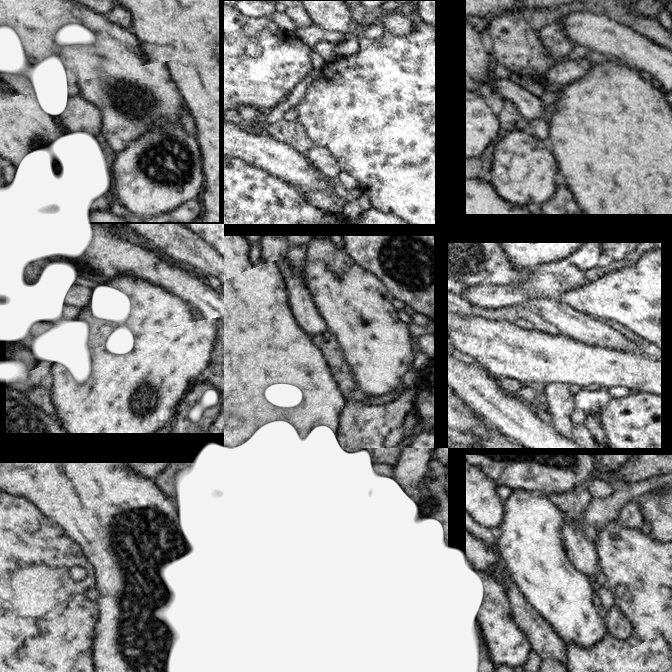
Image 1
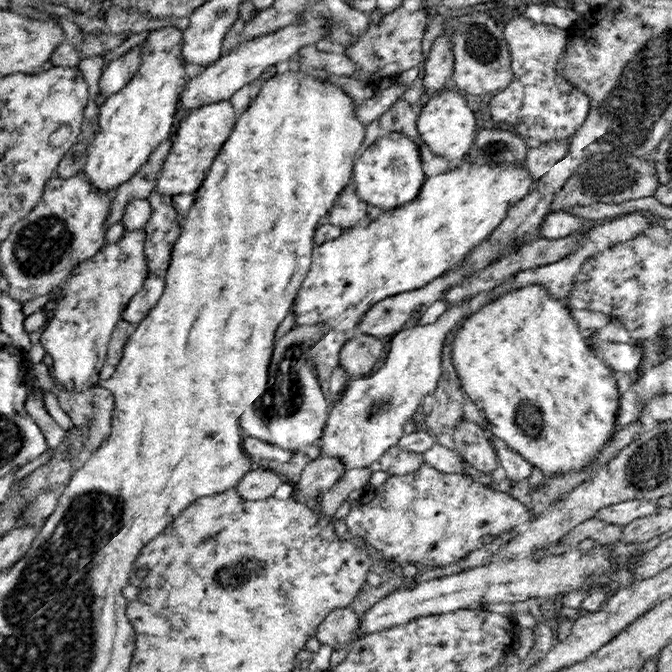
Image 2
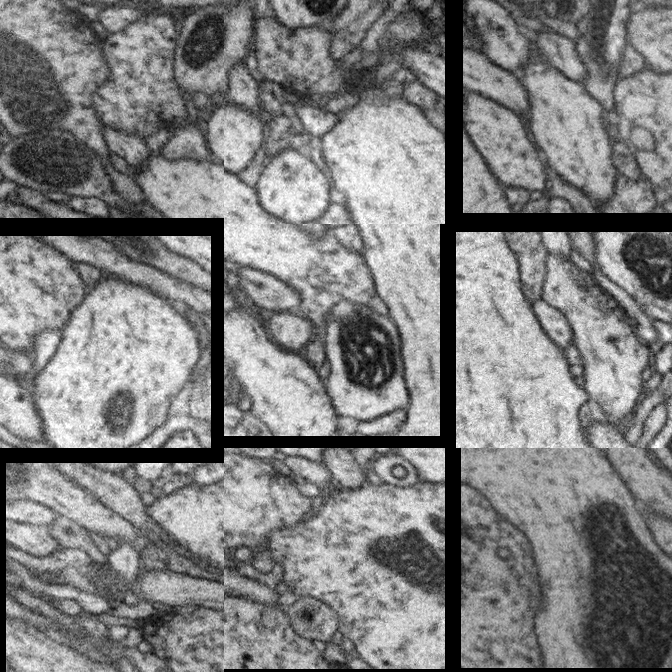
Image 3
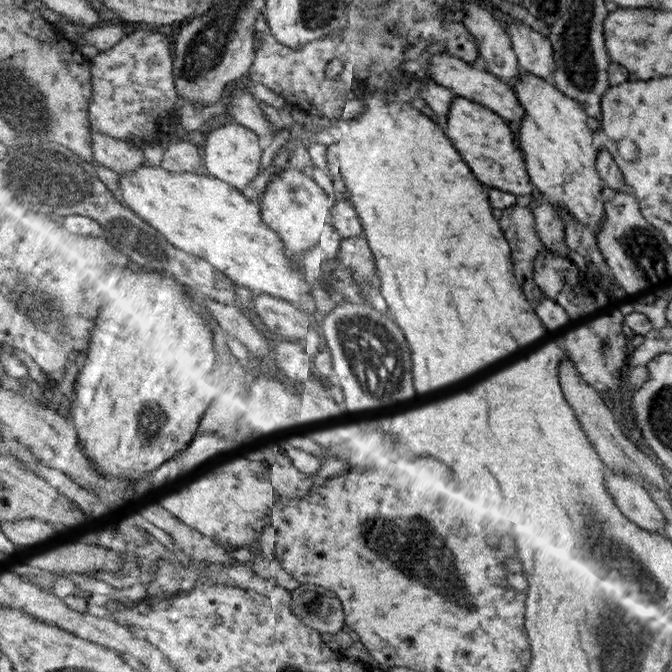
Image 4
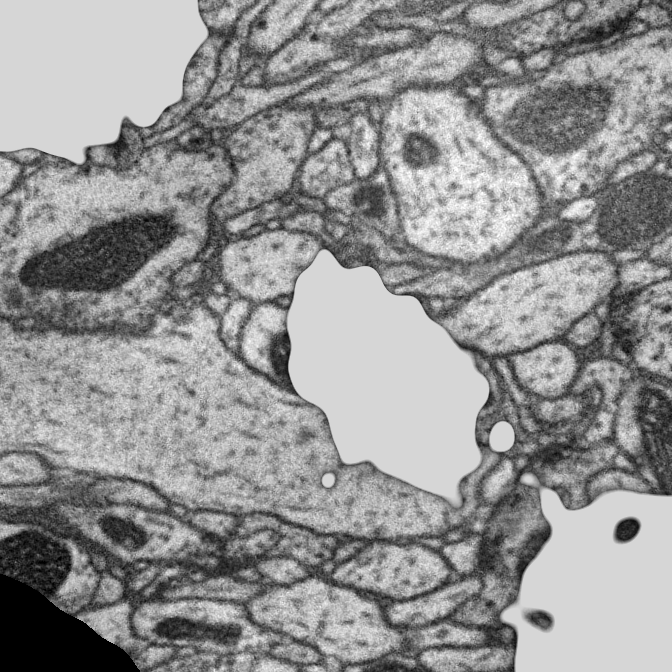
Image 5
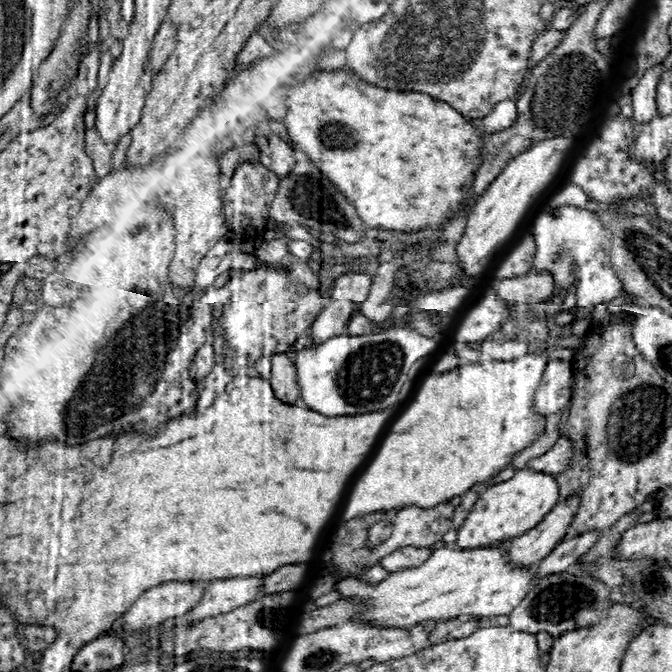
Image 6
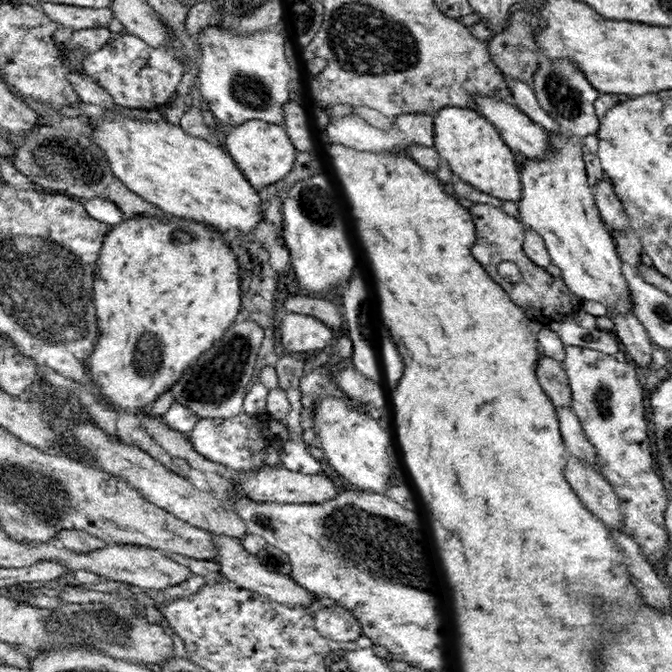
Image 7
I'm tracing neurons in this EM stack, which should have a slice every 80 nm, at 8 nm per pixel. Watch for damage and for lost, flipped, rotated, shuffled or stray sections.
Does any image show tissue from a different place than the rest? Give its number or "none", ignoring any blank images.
none

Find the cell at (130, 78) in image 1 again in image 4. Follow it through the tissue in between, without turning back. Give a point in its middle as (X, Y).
(202, 215)

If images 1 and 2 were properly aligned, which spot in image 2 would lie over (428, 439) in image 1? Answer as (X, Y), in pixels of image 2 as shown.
(26, 421)

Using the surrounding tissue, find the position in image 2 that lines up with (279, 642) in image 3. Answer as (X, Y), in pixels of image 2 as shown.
(376, 656)

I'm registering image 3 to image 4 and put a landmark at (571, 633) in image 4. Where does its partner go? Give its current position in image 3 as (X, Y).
(579, 642)

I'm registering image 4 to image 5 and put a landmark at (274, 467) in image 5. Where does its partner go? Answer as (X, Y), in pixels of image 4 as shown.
(479, 308)

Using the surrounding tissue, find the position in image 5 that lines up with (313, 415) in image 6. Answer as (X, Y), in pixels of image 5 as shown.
(247, 370)

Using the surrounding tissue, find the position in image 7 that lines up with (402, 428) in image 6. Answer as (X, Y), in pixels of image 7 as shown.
(407, 267)

